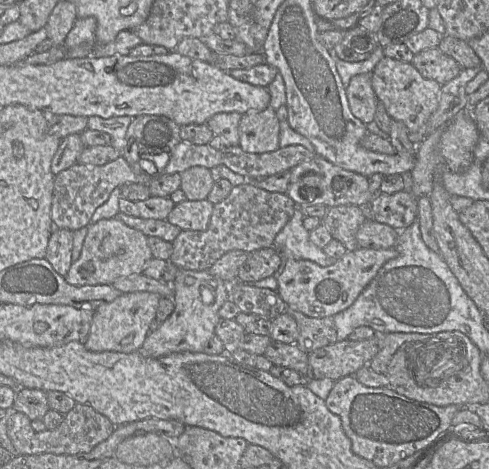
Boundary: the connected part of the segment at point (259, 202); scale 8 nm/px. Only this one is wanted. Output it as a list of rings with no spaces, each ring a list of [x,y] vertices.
[[[249,183],[233,186],[230,194],[214,204],[205,231],[182,230],[172,242],[170,261],[178,268],[205,271],[233,250],[248,253],[274,246],[277,234],[293,216],[297,204],[286,193],[270,192]]]

